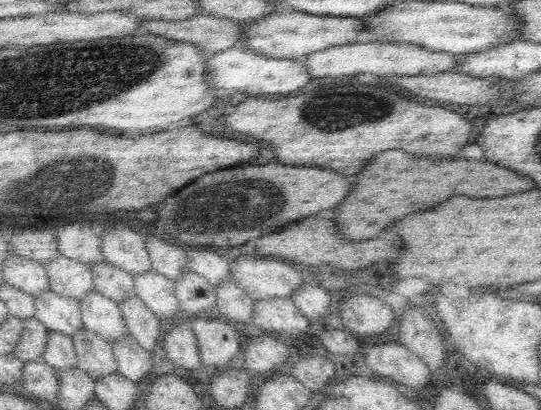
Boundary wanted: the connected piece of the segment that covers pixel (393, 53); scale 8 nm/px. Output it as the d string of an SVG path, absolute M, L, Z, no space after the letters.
M364 41L357 44L333 46L327 50L313 52L301 58L311 78L327 80L343 76L363 76L379 78L385 76L435 76L441 72L454 72L461 55L455 53L433 51L429 48L411 43L384 43L381 41Z

